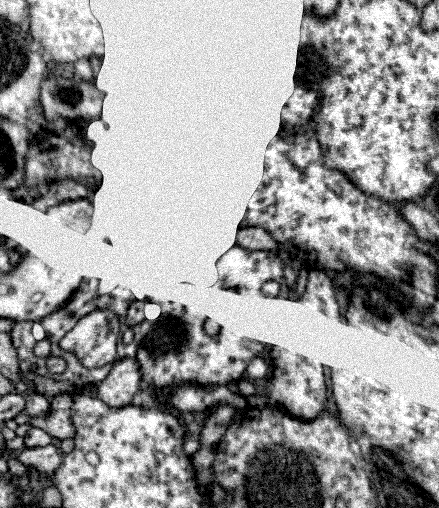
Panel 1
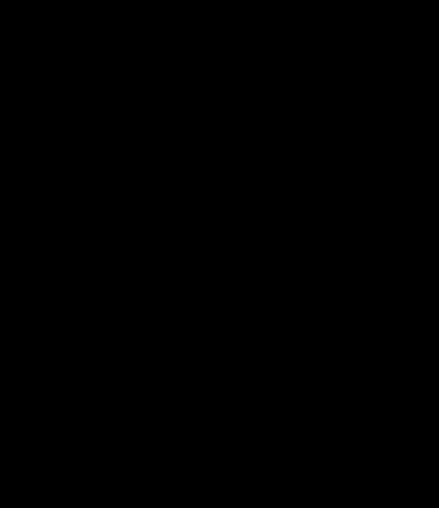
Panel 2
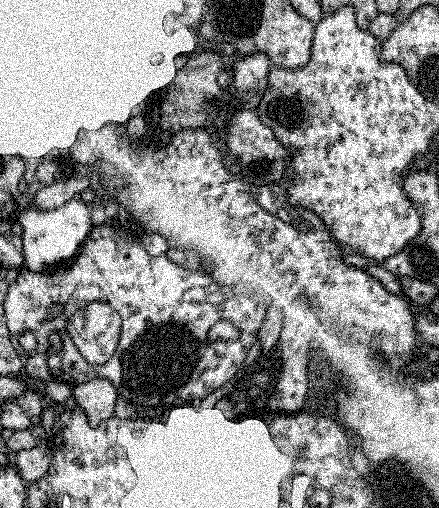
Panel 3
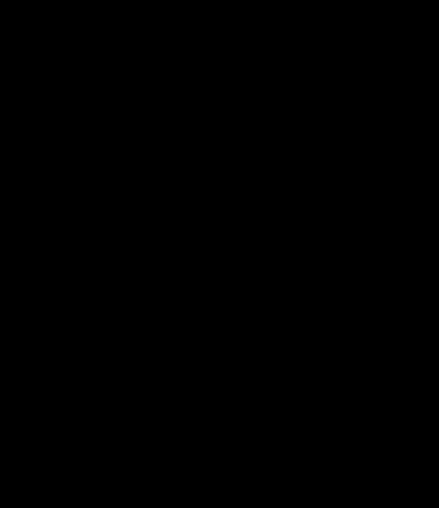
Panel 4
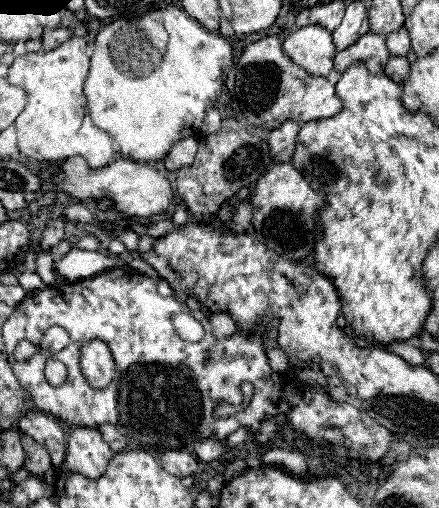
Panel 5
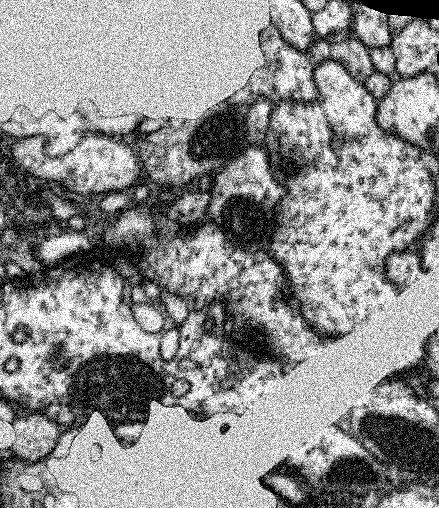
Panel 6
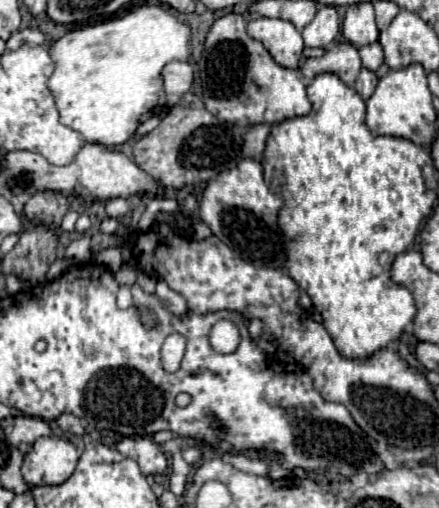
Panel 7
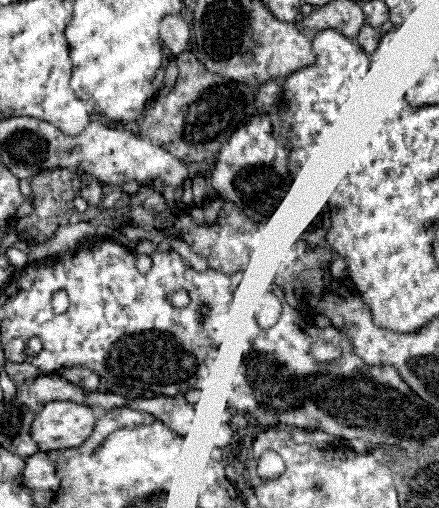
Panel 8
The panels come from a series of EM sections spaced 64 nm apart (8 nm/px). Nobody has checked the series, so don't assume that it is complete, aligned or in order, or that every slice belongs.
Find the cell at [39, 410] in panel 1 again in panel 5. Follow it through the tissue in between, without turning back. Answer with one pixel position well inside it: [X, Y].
[38, 460]

